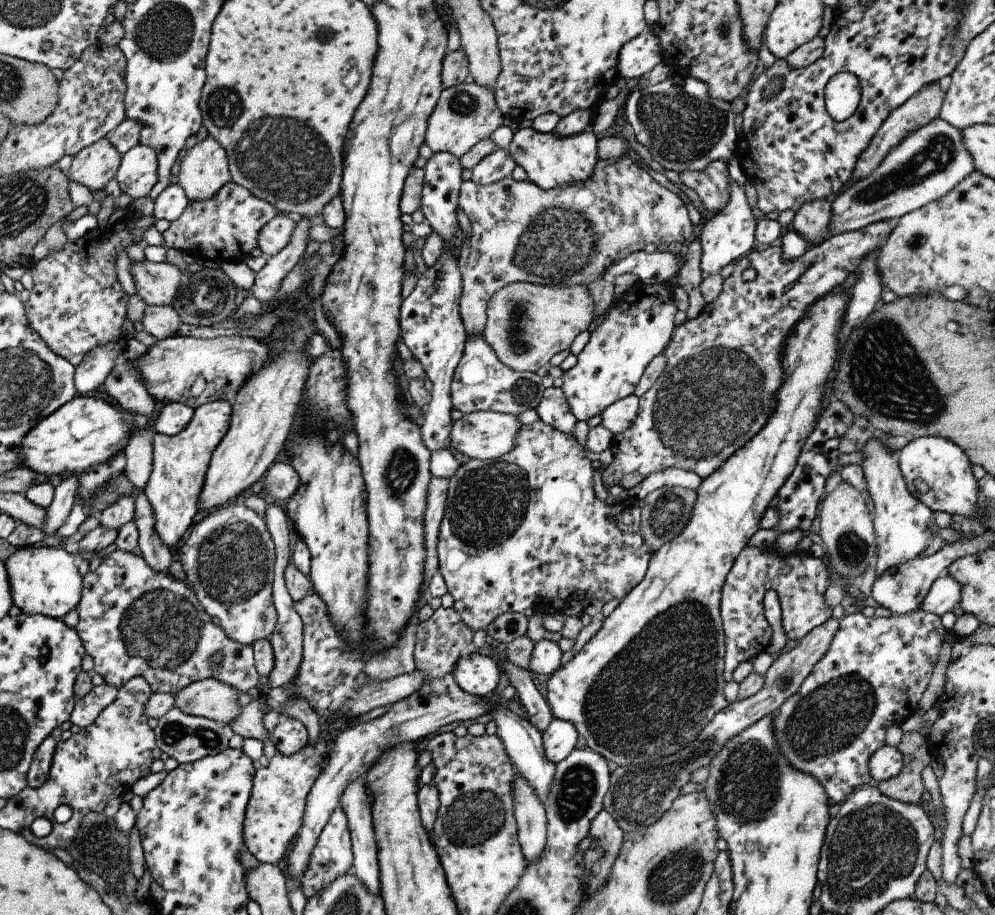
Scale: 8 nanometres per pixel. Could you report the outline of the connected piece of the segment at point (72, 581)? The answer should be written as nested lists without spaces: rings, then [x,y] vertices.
[[[41,544],[29,548],[19,547],[15,553],[7,556],[4,561],[10,585],[12,604],[25,615],[42,615],[51,619],[63,619],[65,614],[74,610],[80,600],[82,590],[82,577],[77,568],[76,556],[67,554],[62,547],[42,547]]]

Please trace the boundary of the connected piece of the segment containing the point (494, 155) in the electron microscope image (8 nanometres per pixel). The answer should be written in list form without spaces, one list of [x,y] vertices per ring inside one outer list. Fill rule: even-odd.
[[[494,148],[473,166],[470,180],[477,185],[489,185],[510,177],[515,166],[507,150]]]

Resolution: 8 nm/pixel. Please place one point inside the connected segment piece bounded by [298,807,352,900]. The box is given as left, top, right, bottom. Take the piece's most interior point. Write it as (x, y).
(331, 856)

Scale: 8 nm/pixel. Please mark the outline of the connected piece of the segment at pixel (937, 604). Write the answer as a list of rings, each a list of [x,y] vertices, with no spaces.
[[[943,574],[930,585],[919,609],[941,617],[946,612],[957,609],[959,600],[960,585],[951,576]]]

